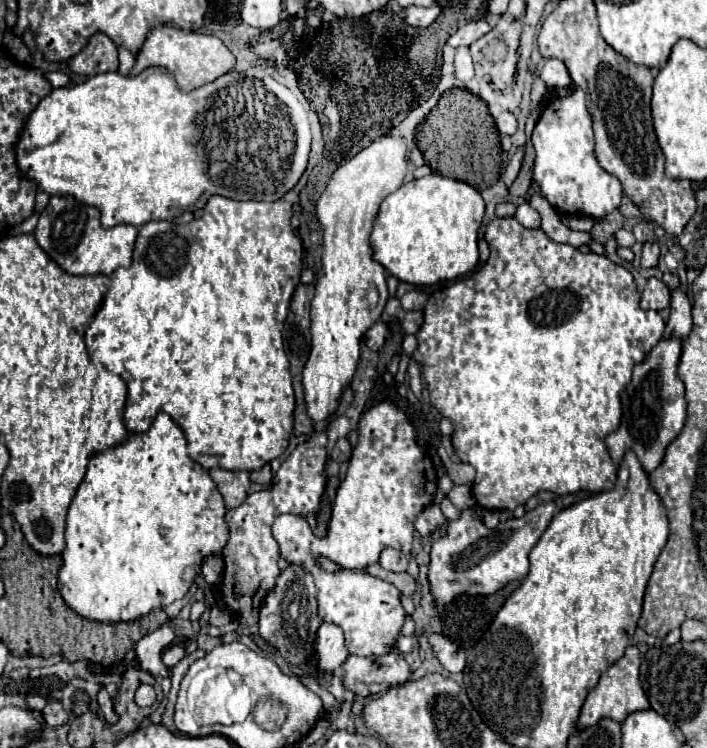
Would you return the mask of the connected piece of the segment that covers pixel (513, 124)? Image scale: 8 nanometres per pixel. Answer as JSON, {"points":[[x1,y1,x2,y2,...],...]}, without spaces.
{"points":[[501,112,497,118,495,118,495,124,497,124,497,130,501,134,515,134,517,132,517,118,515,114,511,112]]}

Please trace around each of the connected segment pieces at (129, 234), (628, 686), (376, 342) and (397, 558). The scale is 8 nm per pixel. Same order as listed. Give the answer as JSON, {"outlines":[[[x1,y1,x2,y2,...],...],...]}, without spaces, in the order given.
{"outlines":[[[51,196,35,228,35,240,41,246,41,250,67,274,73,276,93,276,93,274,111,276,113,270,117,270,119,266,129,266,135,238,137,238,135,226,113,226,105,230,99,224,97,208,83,206,73,198,59,196]],[[627,646,625,656,621,660,617,660,599,680,599,684,595,686,593,692,589,692,589,702,583,704,581,708,581,716,577,726,585,728,585,726,593,726,595,722,599,722,601,718,611,718,615,722,623,722,625,716,651,708,649,700,641,688,639,682,639,650,635,646]],[[385,322,373,324,373,326,369,328,369,332,367,332,367,346,369,346,373,352,377,352,377,350,383,346,387,334,389,334,389,328,385,326]],[[385,548,381,552,381,558,379,558,379,564,385,568,385,570,391,570,391,572,407,572,407,564,409,564,409,558,395,550,395,548]]]}

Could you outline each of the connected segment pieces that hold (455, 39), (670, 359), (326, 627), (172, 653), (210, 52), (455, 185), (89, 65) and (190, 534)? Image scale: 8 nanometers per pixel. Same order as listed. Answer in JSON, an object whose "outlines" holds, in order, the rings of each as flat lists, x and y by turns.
{"outlines":[[[467,22,465,26,459,26,455,34,449,36,447,44,457,48,457,46,471,46,475,40,479,40,483,34,487,34,491,26,487,22]],[[661,340,649,354,647,362,637,364,633,370,633,378,627,384,621,402,623,402,623,418,621,426,605,438,609,454,615,466,621,464,627,450,633,450,649,474,653,472,665,456,667,446,679,436,685,424,685,386,677,376,677,364,681,358,681,340]],[[323,622,317,632,313,664,323,672,333,672,347,660,347,656,349,656,349,652,345,648,341,628,337,628,337,624]],[[173,644,173,646,169,646,169,648,165,650,165,654,163,654,163,664,165,664,167,668,171,668,171,666,175,666,183,656,185,656,185,650,183,650,179,644]],[[157,26,149,32,145,44,141,46,131,74,139,74,151,66,167,68,169,72,173,72,177,86,183,92,191,92,203,84,217,80,225,72,231,72,235,68,235,56,217,36,209,36,201,32,183,32,175,26]],[[429,174,411,180,399,186,391,196,387,196,379,208,379,216,371,232,373,258,383,264,395,278,415,286,431,286,439,280,453,280,463,274,469,274,479,262,477,234,483,222,483,214,485,202,481,194,465,182,445,178,441,174]],[[93,34,87,46,69,60,69,68,83,76,117,70,117,66,117,46,105,34]],[[165,414,165,418,159,416,147,432,129,434,129,438,121,446,89,458,87,474,85,474,85,478,69,506,69,514,67,514,67,528,65,528,67,546,63,550,63,568,59,570,59,592,65,600,65,604,69,608,73,608,73,612,77,612,79,616,83,616,87,620,95,620,95,622,103,622,103,624,117,624,117,622,139,620,141,616,147,616,153,610,165,608,165,606,173,604,175,600,181,600,187,594,187,590,191,588,191,584,195,582,195,576,201,572,201,564,203,564,205,556,219,554,225,548,227,538,229,538,229,530,223,520,225,512,227,512,227,506,225,506,223,496,219,494,217,486,213,484,209,470,205,470,201,464,193,462,187,456,187,440,185,440,181,428,171,420,171,416,167,416,167,414]]]}

